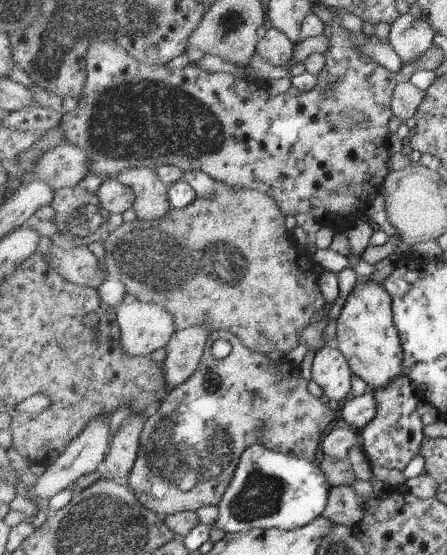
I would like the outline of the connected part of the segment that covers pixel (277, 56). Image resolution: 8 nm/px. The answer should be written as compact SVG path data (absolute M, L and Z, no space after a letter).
M271 28L266 31L263 38L258 39L255 51L267 65L281 66L289 63L293 57L294 43L278 29Z

